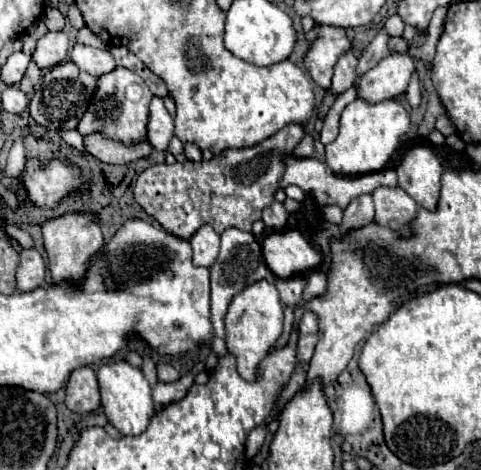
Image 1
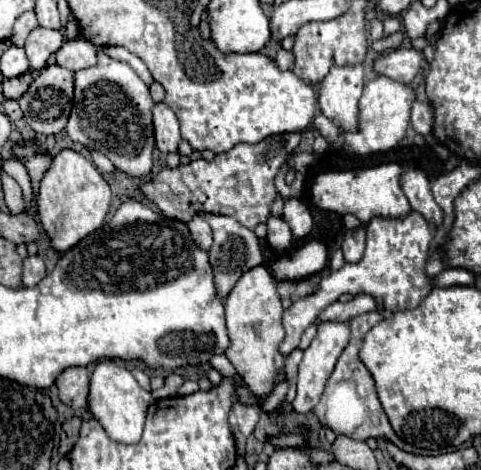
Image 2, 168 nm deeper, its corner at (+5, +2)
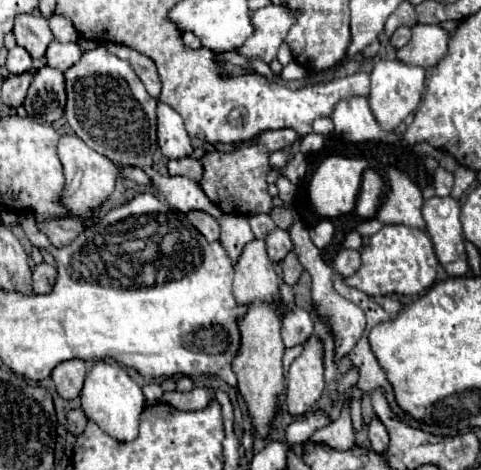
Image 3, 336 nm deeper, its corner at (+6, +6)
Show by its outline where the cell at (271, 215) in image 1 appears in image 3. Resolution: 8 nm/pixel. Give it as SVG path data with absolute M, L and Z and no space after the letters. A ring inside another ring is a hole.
M274 229L268 237L266 237L266 251L268 257L276 263L280 263L290 251L292 251L292 239L290 233L286 229Z

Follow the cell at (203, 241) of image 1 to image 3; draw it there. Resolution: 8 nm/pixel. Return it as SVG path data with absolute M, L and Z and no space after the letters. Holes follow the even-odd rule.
M190 211L186 217L190 219L190 223L192 223L208 241L216 241L216 239L220 237L218 221L216 221L212 215L208 215L208 213L204 213L204 211Z

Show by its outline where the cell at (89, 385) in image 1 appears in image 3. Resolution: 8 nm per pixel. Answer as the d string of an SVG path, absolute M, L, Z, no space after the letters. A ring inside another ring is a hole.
M82 359L64 361L52 371L52 379L54 379L58 395L68 401L76 399L80 395L82 385L84 385L84 377L86 377L86 365Z

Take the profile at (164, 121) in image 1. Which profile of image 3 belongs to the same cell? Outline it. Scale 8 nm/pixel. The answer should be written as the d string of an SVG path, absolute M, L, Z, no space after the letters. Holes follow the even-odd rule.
M158 101L158 145L168 159L188 157L192 153L182 117L162 101Z

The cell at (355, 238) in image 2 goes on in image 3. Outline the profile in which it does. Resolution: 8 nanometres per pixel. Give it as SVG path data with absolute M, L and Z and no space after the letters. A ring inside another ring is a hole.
M342 249L336 257L334 257L334 269L342 275L348 277L352 273L356 273L360 267L360 253L354 249Z

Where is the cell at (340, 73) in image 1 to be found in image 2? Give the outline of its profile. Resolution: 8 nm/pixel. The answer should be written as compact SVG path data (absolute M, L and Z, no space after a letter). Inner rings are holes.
M335 67L321 81L319 105L323 115L341 131L359 129L359 97L363 93L363 67Z

